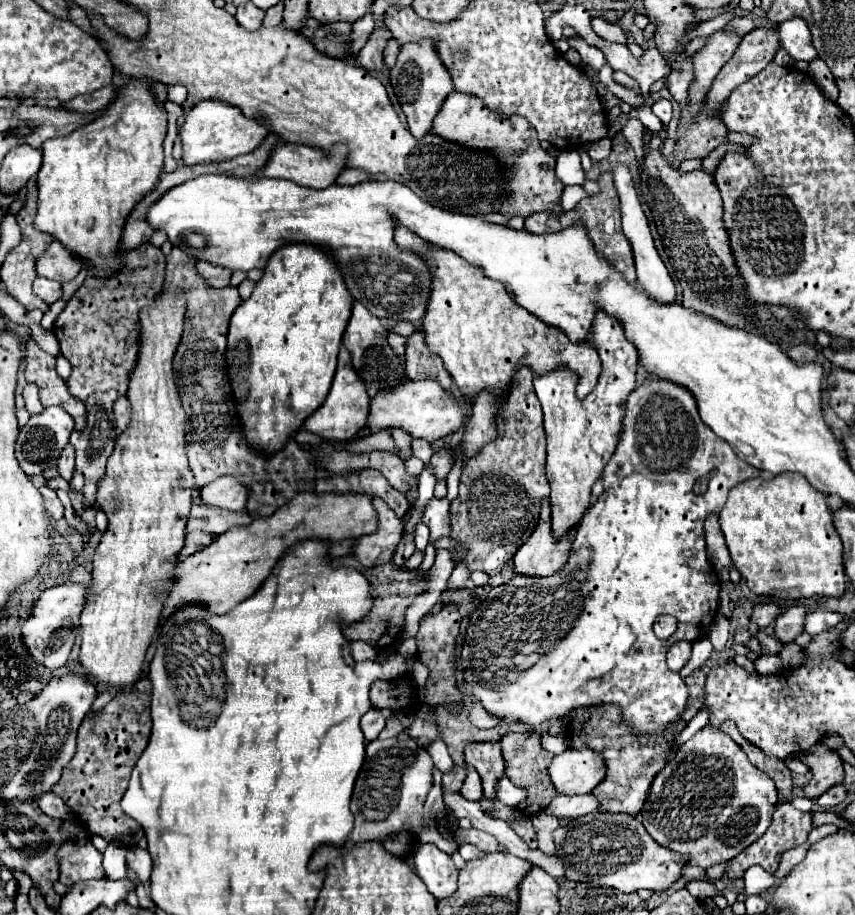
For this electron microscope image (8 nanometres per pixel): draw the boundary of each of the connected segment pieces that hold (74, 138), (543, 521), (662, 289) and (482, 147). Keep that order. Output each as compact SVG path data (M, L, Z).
M131 80L121 88L121 100L107 108L101 118L95 118L91 124L85 124L61 140L47 140L43 144L43 166L37 174L39 200L35 230L51 234L57 242L83 262L89 262L99 278L111 278L123 268L121 258L121 236L123 226L137 202L149 194L159 174L163 172L163 138L167 132L167 114L155 104L153 94L149 92L147 80Z
M545 498L533 536L513 556L513 572L523 576L551 576L559 572L569 558L573 536L575 532L569 532L561 542L551 536L549 500Z
M619 164L615 166L613 170L613 180L615 180L615 188L617 188L617 194L619 194L619 200L621 200L621 216L623 216L623 234L625 238L629 240L631 248L633 248L633 256L635 256L635 266L637 266L637 284L649 294L649 296L655 296L655 300L659 302L673 302L675 300L675 284L653 244L653 236L651 236L651 230L649 230L649 222L647 222L647 216L643 212L643 206L639 202L639 196L637 196L637 188L635 188L635 182L631 180L631 174L627 170L627 166Z
M453 92L437 114L433 132L443 140L463 144L465 148L473 148L479 152L493 152L493 156L497 156L507 178L505 196L511 200L503 202L501 214L527 218L535 212L549 212L553 216L565 212L561 208L561 194L565 184L555 176L557 160L539 146L535 128L523 116L503 116L499 112L491 112L483 100Z

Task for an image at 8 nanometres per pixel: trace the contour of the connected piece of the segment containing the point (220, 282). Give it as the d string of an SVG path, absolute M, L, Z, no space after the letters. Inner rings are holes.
M199 260L197 262L197 270L207 280L207 284L211 284L213 288L225 288L225 286L229 286L229 280L231 280L231 270L229 268L213 266L213 264L205 262L205 260Z

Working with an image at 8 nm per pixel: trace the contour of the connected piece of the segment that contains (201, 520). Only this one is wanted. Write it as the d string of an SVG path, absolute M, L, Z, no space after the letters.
M195 498L195 504L191 508L191 516L187 522L187 530L203 530L209 532L213 536L225 534L229 528L235 526L247 526L251 524L251 516L241 510L241 512L225 512L225 510L217 510L217 508L205 508L205 504L201 504L201 498Z

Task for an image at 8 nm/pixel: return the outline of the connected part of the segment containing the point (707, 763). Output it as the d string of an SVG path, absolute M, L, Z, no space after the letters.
M705 726L687 740L653 778L641 816L645 830L665 848L689 854L691 864L709 868L731 860L765 834L777 790L725 732Z

